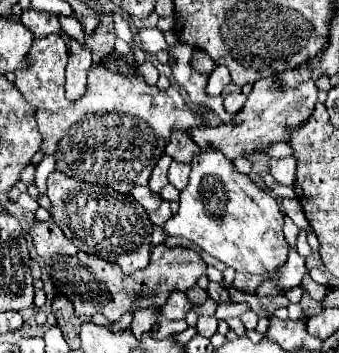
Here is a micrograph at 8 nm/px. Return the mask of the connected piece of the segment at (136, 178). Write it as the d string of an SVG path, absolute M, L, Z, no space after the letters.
M56 34L46 38L36 38L30 48L30 66L26 70L16 70L16 88L26 102L36 106L36 122L44 138L42 152L44 156L56 156L56 168L72 178L82 178L84 182L96 182L112 186L118 192L130 192L134 186L146 186L154 162L164 154L164 146L174 130L190 130L204 126L200 114L188 112L188 106L180 92L170 86L168 90L158 90L156 86L146 84L140 76L120 76L106 70L100 64L94 64L88 74L88 90L78 102L70 102L64 96L64 70L66 70L66 46L64 40Z

